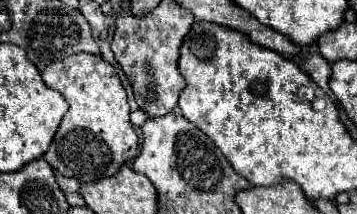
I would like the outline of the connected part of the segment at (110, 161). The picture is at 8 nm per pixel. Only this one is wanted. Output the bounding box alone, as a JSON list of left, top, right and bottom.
[41,52,139,184]

